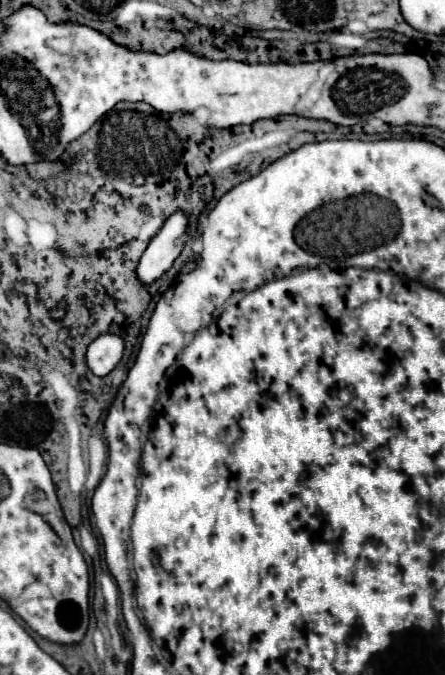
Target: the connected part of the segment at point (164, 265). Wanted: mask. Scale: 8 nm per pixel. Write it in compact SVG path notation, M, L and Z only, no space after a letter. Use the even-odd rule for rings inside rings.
M179 209L165 221L161 231L151 239L137 267L137 275L143 283L153 283L173 265L173 261L185 247L187 225L189 215Z

